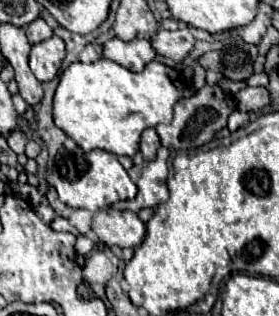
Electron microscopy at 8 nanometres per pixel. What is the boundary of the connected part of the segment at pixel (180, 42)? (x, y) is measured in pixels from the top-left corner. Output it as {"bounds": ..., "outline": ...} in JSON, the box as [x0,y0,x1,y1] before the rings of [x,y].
{"bounds":[151,27,195,61],"outline":[[[189,27],[177,31],[159,29],[151,41],[153,51],[161,57],[169,57],[173,61],[183,61],[195,47],[195,37],[191,35]]]}

